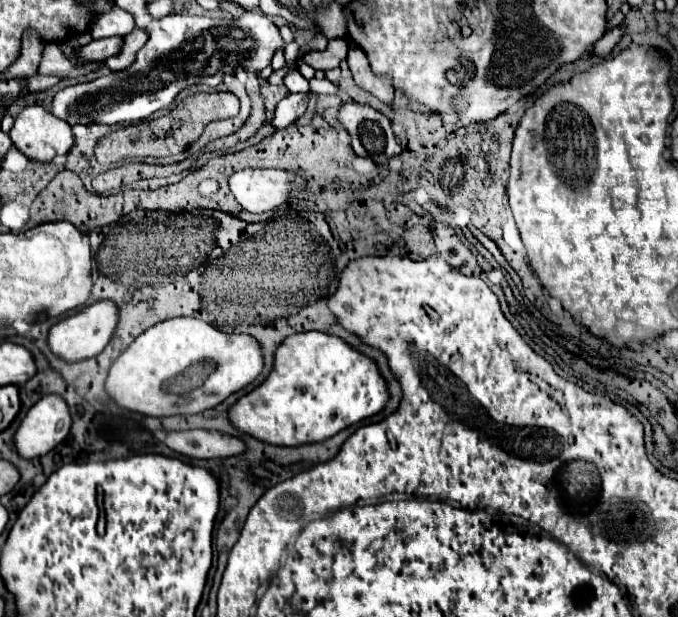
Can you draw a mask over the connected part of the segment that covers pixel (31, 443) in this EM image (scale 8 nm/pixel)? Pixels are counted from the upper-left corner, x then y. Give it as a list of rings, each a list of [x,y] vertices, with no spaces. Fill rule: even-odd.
[[[57,393],[37,401],[15,435],[15,449],[21,457],[33,459],[49,453],[59,445],[71,429],[71,411],[65,399]]]

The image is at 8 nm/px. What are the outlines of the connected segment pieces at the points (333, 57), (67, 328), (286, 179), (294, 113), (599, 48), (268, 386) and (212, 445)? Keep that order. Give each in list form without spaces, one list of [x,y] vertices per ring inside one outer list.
[[[337,38],[329,41],[327,49],[323,53],[305,53],[303,55],[303,61],[307,65],[311,65],[313,69],[321,69],[321,71],[327,71],[327,69],[333,69],[333,67],[339,67],[339,63],[347,57],[347,41],[344,38]]]
[[[101,299],[101,301],[85,307],[83,311],[75,313],[75,315],[71,315],[71,317],[67,317],[67,319],[63,319],[51,327],[51,331],[49,331],[51,351],[65,361],[81,361],[81,359],[95,357],[111,341],[117,323],[119,323],[117,303],[111,299]]]
[[[245,169],[229,177],[229,189],[237,203],[251,213],[265,213],[281,205],[293,187],[303,187],[303,179],[277,169]]]
[[[293,93],[287,95],[283,101],[279,101],[273,117],[275,129],[283,129],[291,125],[297,117],[301,117],[307,109],[307,93]]]
[[[613,27],[613,29],[609,29],[609,31],[595,43],[595,53],[601,55],[601,57],[609,55],[611,49],[617,45],[617,41],[623,37],[623,33],[625,33],[623,27]]]
[[[307,331],[287,337],[279,345],[275,353],[275,369],[271,371],[271,375],[251,393],[241,397],[229,409],[229,417],[237,429],[241,429],[247,435],[253,435],[259,441],[273,445],[303,445],[325,441],[341,429],[379,413],[387,405],[387,399],[387,381],[381,377],[377,363],[371,357],[363,355],[341,337],[319,331]]]
[[[189,429],[165,435],[165,445],[181,455],[197,459],[215,459],[215,457],[233,457],[245,453],[245,441],[233,435],[207,431],[207,429]]]

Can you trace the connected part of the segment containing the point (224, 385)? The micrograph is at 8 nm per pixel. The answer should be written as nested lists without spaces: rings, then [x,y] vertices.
[[[197,317],[165,319],[141,333],[111,365],[107,391],[117,405],[151,415],[203,413],[263,373],[261,343],[245,333],[223,333]]]

